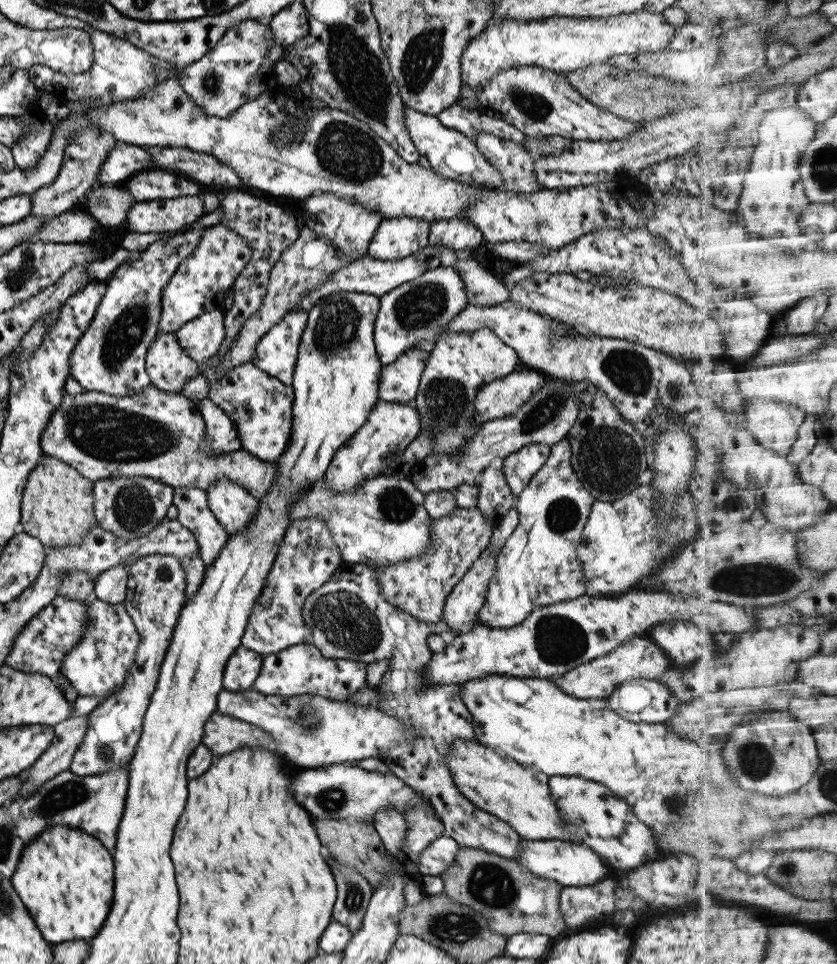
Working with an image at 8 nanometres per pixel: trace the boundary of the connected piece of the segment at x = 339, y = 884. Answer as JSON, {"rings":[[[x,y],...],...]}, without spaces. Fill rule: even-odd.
{"rings":[[[324,845],[321,854],[328,863],[337,890],[337,900],[333,903],[330,918],[346,926],[349,932],[357,932],[372,894],[371,888],[366,878],[355,869],[347,868],[329,857]]]}

